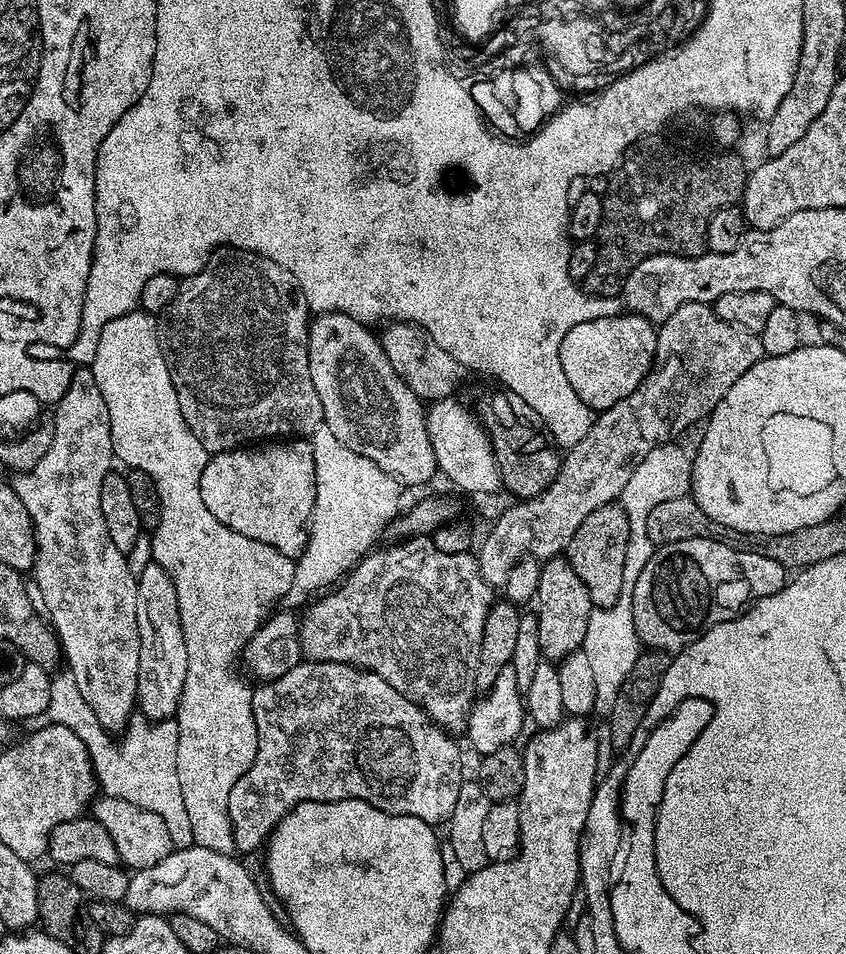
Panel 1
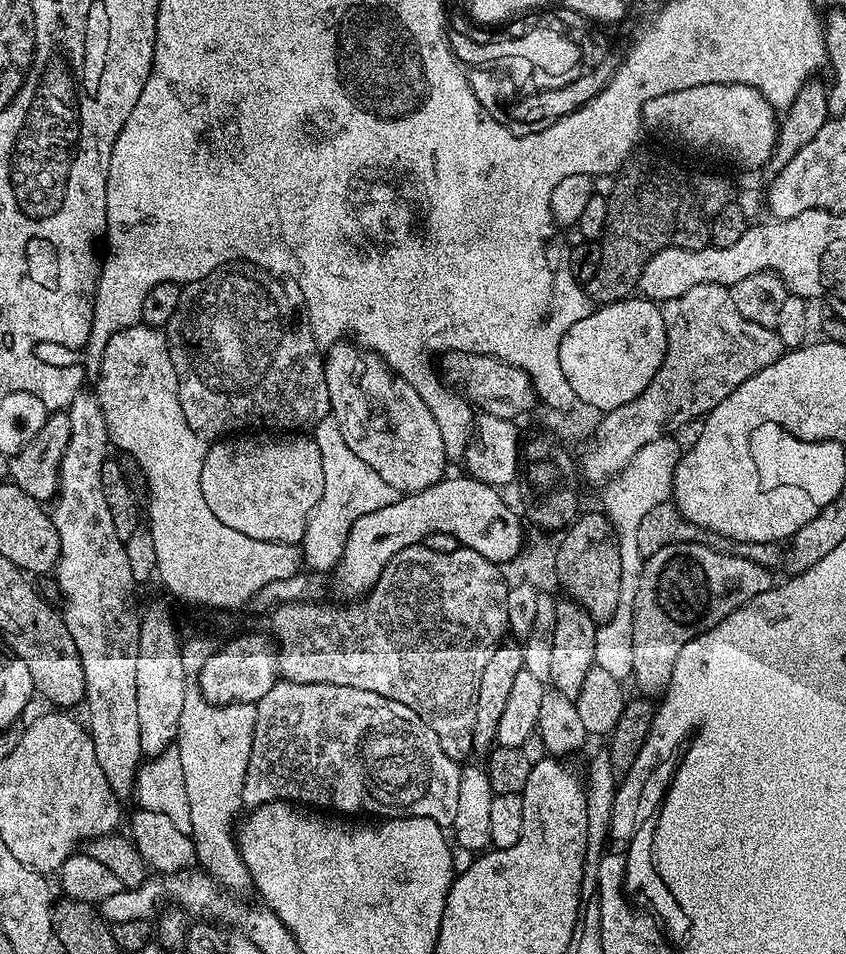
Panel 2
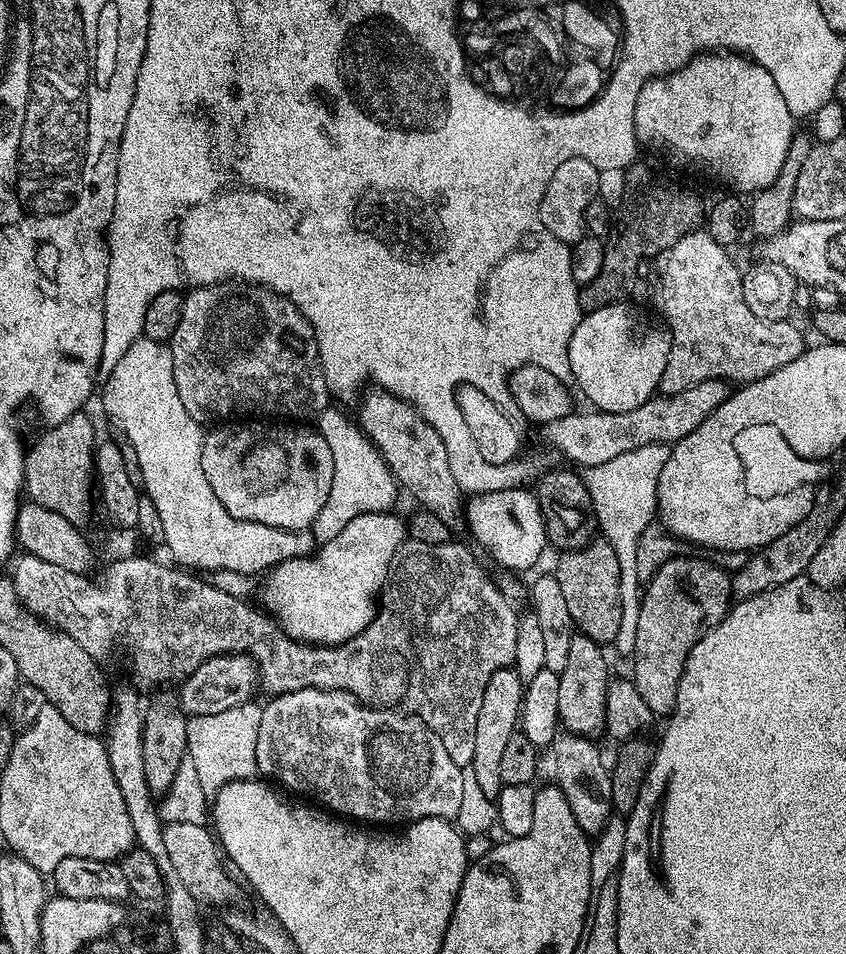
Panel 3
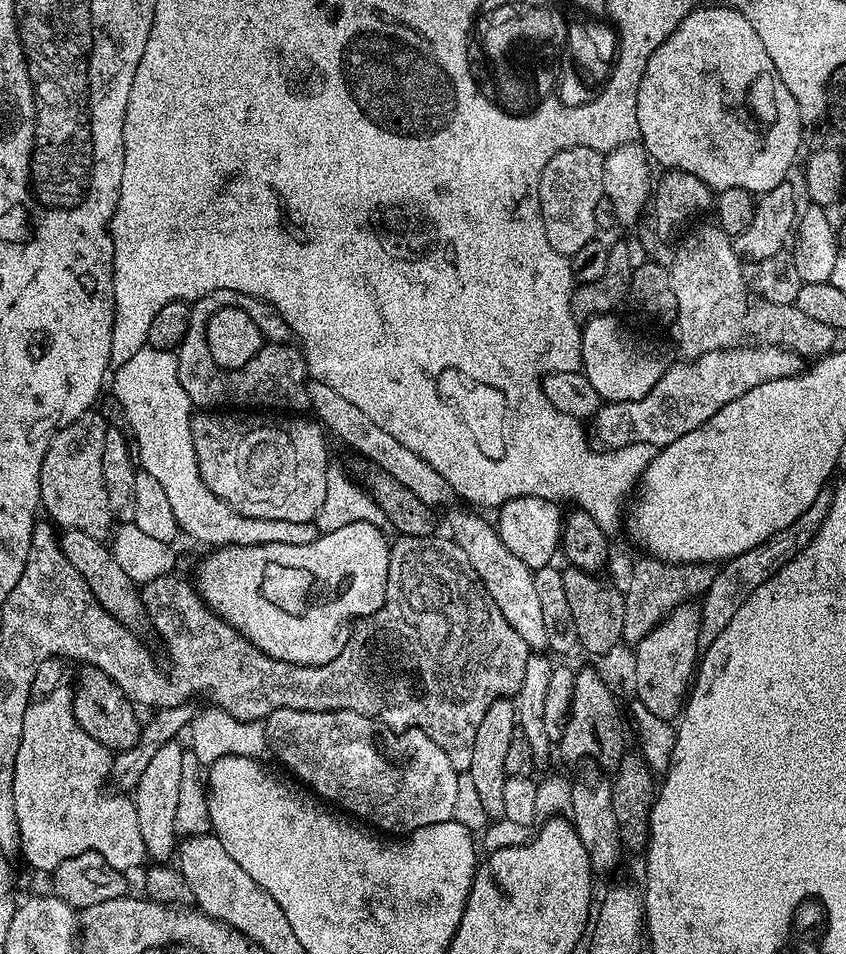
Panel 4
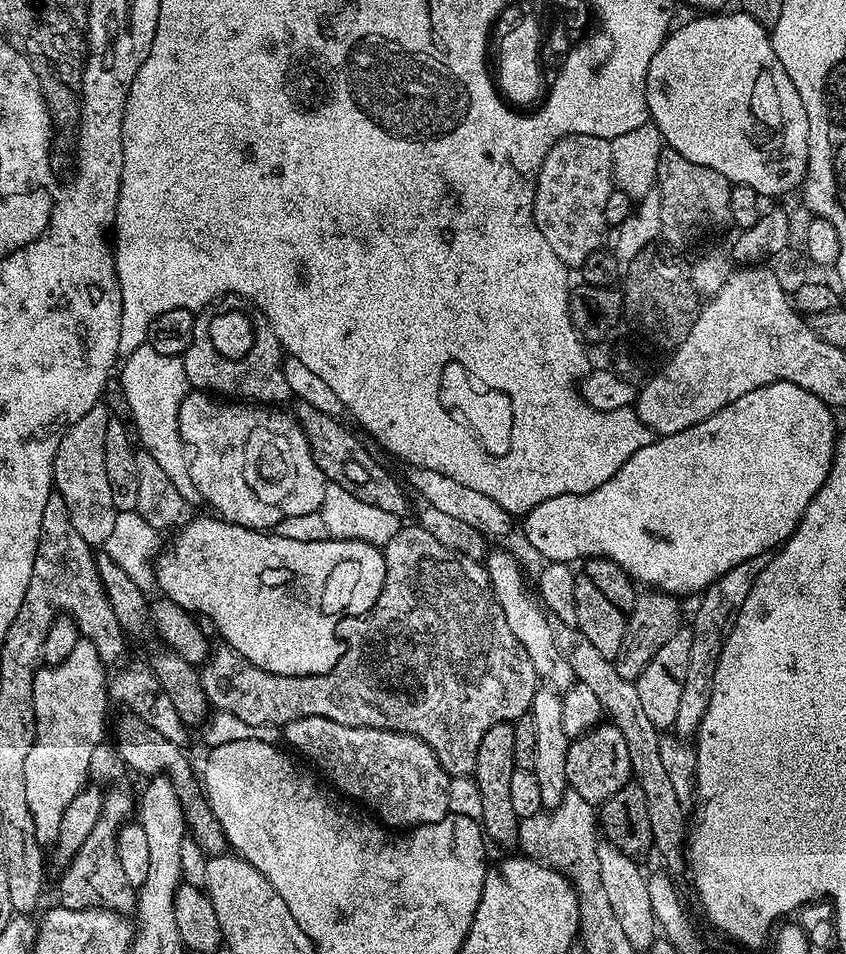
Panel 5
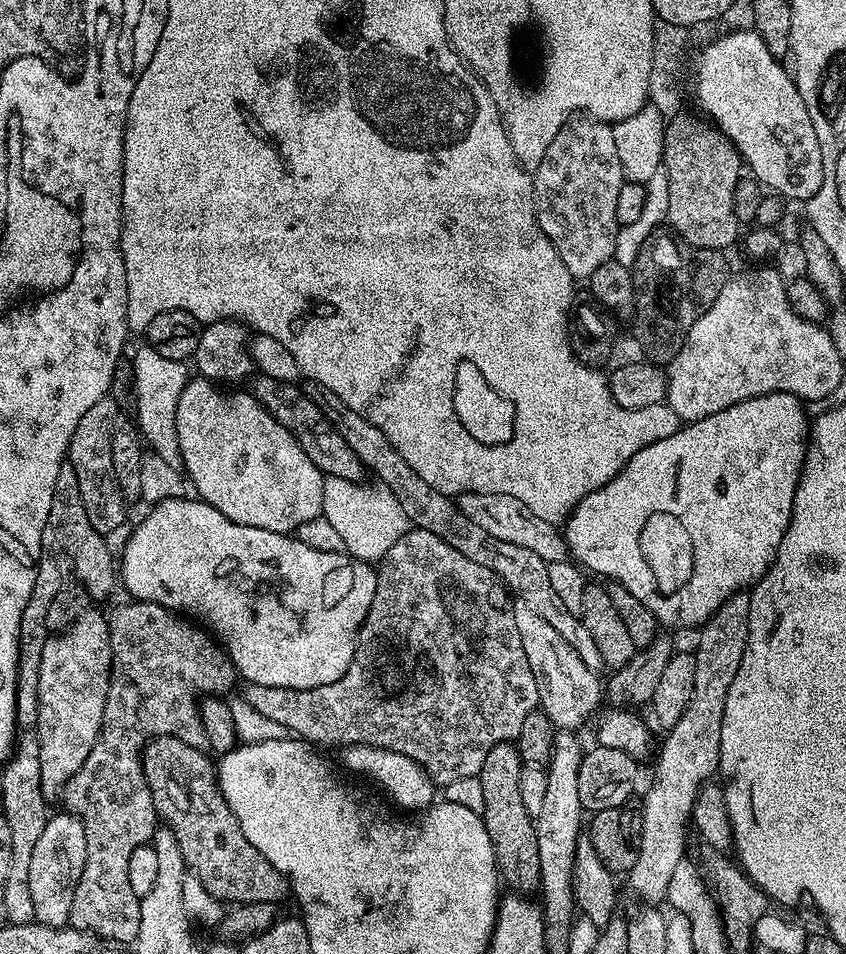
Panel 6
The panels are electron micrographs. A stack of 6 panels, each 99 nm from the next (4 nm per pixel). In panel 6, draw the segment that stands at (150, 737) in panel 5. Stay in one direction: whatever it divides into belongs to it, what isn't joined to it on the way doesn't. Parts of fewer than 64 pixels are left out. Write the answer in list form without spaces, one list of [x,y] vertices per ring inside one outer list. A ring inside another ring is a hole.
[[[155,736],[144,745],[142,759],[157,817],[178,838],[185,869],[197,876],[214,898],[239,906],[277,902],[289,895],[285,876],[246,842],[238,818],[220,792],[217,765],[205,749],[186,746],[182,736]]]

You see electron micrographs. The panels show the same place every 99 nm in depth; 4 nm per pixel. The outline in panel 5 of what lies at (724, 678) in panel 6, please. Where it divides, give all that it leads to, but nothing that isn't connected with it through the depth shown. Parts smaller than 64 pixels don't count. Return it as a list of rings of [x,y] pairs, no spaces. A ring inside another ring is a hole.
[[[764,556],[750,558],[745,564],[734,566],[734,570],[726,570],[722,578],[718,578],[705,588],[699,597],[700,605],[696,608],[696,617],[692,620],[690,631],[692,645],[690,646],[689,669],[686,670],[685,685],[682,686],[681,702],[678,705],[677,717],[673,731],[681,739],[689,739],[700,728],[701,720],[709,709],[710,693],[713,690],[714,670],[717,668],[717,659],[720,657],[722,646],[736,625],[742,602],[746,602],[746,594],[750,594],[752,582],[757,574],[764,569]]]

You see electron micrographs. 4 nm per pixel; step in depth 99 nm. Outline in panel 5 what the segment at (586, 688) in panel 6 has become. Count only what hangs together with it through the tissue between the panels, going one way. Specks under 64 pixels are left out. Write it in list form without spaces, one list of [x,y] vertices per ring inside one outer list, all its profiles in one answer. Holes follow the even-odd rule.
[[[489,551],[486,556],[488,581],[492,584],[492,593],[502,606],[502,614],[518,642],[522,642],[522,650],[530,654],[530,662],[534,662],[537,677],[547,687],[555,690],[567,690],[572,687],[576,676],[567,659],[558,650],[554,642],[554,634],[549,624],[549,617],[534,599],[531,591],[524,592],[524,576],[520,573],[520,564],[508,552]]]

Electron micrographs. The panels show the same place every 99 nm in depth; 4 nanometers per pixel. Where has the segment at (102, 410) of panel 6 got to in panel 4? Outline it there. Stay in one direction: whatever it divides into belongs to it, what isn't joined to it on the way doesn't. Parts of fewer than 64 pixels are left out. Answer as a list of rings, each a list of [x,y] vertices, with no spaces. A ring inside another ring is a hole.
[[[99,410],[84,412],[82,418],[63,428],[50,442],[40,475],[40,507],[45,513],[48,511],[47,519],[61,529],[82,530],[82,534],[103,541],[109,539],[114,528],[102,478],[102,445],[109,427]]]

